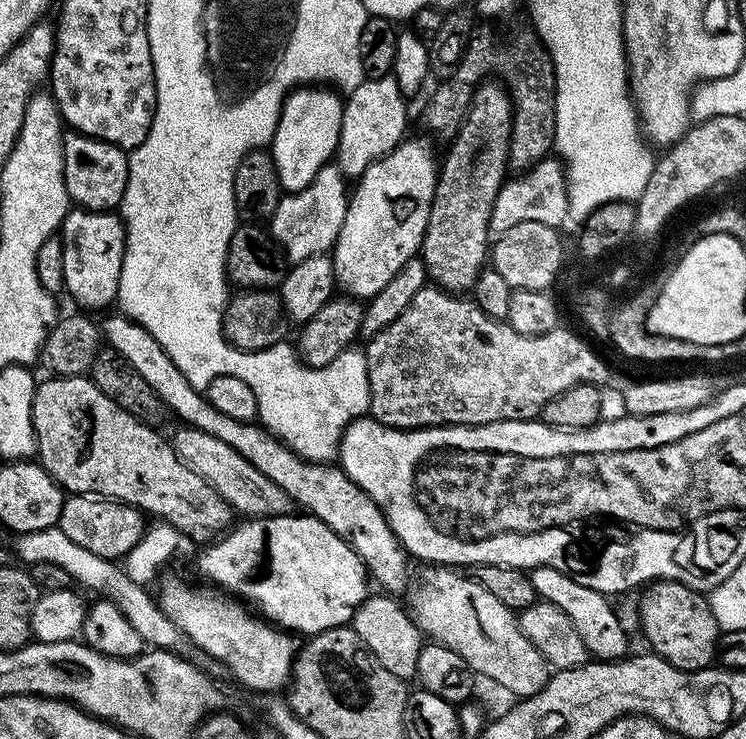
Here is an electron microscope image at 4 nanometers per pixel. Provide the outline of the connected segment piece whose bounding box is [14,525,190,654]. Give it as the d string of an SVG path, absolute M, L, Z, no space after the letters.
M59 525L47 527L46 530L21 533L15 537L15 540L14 550L22 560L21 563L29 566L38 562L50 562L61 566L68 572L71 581L90 590L100 592L96 594L101 594L105 599L116 604L119 612L130 622L130 626L138 631L140 639L144 641L145 645L161 648L164 651L174 651L178 654L189 651L188 640L174 625L174 622L166 617L155 597L153 595L151 597L143 585L134 582L131 576L125 574L119 563L99 558L90 550L75 545L66 534L63 534Z

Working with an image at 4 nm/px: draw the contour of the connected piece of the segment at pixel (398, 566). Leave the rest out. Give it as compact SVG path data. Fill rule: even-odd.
M115 314L102 320L102 336L107 347L117 352L130 367L154 390L160 398L161 405L169 408L185 425L204 431L214 438L232 446L246 460L255 466L262 474L286 492L291 503L301 504L303 511L310 516L317 516L334 534L338 534L362 558L369 577L381 584L388 594L400 594L409 587L408 563L410 557L400 545L399 538L390 530L382 510L371 498L352 481L344 469L332 462L313 462L301 460L298 453L287 448L282 441L276 439L267 428L256 422L230 418L222 414L208 401L207 395L201 394L196 388L186 382L182 370L174 366L174 362L158 346L158 342L140 324L134 323L129 316Z

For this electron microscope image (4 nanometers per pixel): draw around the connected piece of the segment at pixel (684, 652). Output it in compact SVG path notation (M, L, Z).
M656 580L649 583L643 592L644 597L638 600L638 628L640 632L644 631L652 647L649 649L670 662L670 666L678 666L687 672L713 667L721 631L714 610L708 605L708 596L679 584L677 580Z

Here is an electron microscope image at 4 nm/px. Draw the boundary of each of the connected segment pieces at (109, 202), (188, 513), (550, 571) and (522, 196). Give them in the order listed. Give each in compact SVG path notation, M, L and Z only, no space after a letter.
M69 131L64 136L64 181L68 199L73 205L89 212L116 210L123 205L128 185L128 152L117 144L95 140L80 132Z
M87 375L52 376L41 379L36 386L32 402L32 421L36 435L39 463L54 477L56 483L68 494L95 494L101 498L121 500L157 521L168 524L181 537L197 540L207 545L233 527L234 511L218 490L195 473L190 465L177 456L167 439L147 428L143 419L137 418L118 406Z
M541 566L531 569L532 585L540 600L558 606L574 622L574 630L582 634L582 642L586 642L589 657L596 660L618 661L629 655L628 638L630 632L623 628L617 609L608 600L609 597L598 590L590 590L590 586L582 586L582 582L574 582L562 570L554 570L554 566Z
M552 156L539 160L542 161L534 165L526 176L505 181L491 210L489 237L499 238L506 230L522 221L542 222L543 225L555 228L561 227L560 224L564 220L567 221L569 217L567 175L563 163Z

